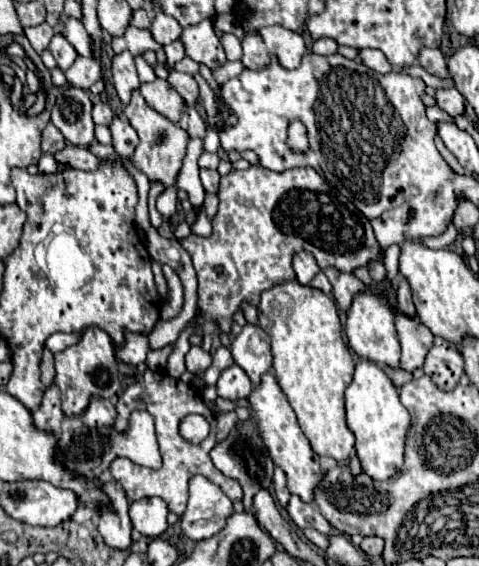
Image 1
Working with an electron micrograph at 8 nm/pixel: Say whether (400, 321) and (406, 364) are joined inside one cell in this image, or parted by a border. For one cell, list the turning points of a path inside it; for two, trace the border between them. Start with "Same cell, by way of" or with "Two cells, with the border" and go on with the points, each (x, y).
Same cell, by way of (406, 356)

